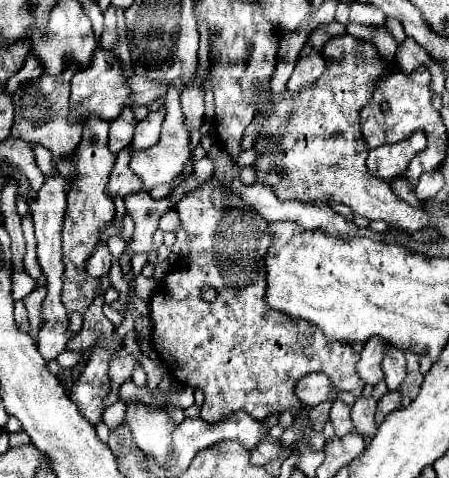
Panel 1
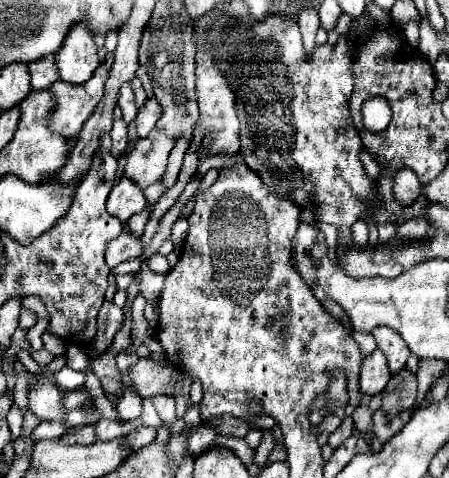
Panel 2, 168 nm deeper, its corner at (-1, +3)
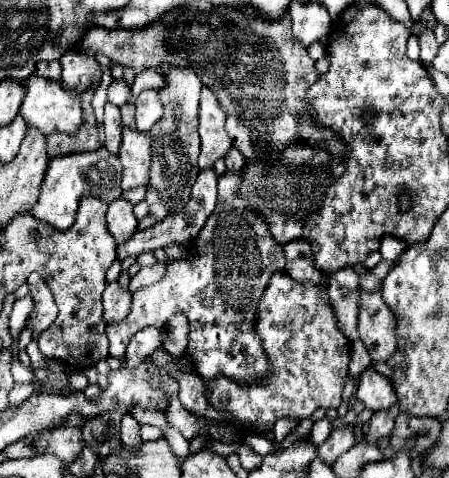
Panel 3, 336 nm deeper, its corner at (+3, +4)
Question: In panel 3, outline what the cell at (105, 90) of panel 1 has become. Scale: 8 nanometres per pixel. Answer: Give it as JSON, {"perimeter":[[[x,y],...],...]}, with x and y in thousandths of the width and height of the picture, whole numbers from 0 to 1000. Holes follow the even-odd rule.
{"perimeter":[[[71,153],[58,169],[58,203],[45,224],[45,241],[62,262],[76,262],[94,282],[111,282],[120,274],[134,278],[169,278],[183,262],[183,195],[169,186],[143,186],[134,169],[107,169]]]}

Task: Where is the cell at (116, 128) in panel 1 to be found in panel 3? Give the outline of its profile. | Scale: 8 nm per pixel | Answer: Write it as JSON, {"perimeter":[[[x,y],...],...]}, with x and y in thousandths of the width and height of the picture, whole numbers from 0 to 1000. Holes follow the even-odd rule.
{"perimeter":[[[238,213],[232,222],[232,276],[236,295],[232,295],[232,308],[245,316],[245,320],[263,320],[267,312],[267,291],[272,291],[272,255],[267,226],[258,220]]]}

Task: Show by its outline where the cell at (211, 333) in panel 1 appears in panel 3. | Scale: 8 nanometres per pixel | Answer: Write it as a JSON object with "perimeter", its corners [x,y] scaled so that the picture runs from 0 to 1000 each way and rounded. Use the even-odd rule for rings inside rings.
{"perimeter":[[[503,358],[486,370],[486,421],[432,500],[437,529],[370,554],[370,575],[352,592],[307,605],[294,617],[285,663],[236,684],[249,747],[276,747],[281,722],[303,692],[325,680],[361,688],[392,651],[405,651],[419,663],[414,738],[463,814],[490,785],[530,801],[588,797],[597,789],[597,743],[570,697],[575,634],[584,630],[606,571],[637,567],[637,538],[633,513],[606,496],[588,454],[548,433],[543,412],[530,404],[539,379],[543,366],[535,358]]]}

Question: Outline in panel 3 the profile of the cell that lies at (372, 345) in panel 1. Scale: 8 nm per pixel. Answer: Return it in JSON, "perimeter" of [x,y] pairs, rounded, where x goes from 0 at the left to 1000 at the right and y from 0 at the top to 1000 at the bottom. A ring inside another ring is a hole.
{"perimeter":[[[820,768],[797,797],[797,818],[793,831],[824,851],[829,860],[846,860],[846,856],[864,856],[873,843],[882,843],[882,826],[878,826],[878,805],[864,789],[846,785],[833,768]]]}

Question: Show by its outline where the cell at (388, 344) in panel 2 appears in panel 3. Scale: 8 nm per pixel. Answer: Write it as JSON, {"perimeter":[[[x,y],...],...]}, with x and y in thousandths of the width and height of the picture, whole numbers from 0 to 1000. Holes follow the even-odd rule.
{"perimeter":[[[842,609],[802,617],[797,667],[802,667],[797,672],[802,709],[815,722],[829,755],[833,759],[864,755],[886,734],[882,667]]]}

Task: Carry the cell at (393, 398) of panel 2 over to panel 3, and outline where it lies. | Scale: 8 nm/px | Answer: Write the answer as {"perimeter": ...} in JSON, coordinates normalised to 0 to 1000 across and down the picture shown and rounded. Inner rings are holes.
{"perimeter":[[[882,839],[864,856],[837,860],[829,868],[829,877],[824,877],[824,906],[820,906],[815,923],[820,927],[837,927],[842,914],[864,914],[864,906],[873,902],[873,889],[878,889],[878,877],[882,877],[886,864],[891,864],[891,839]]]}

